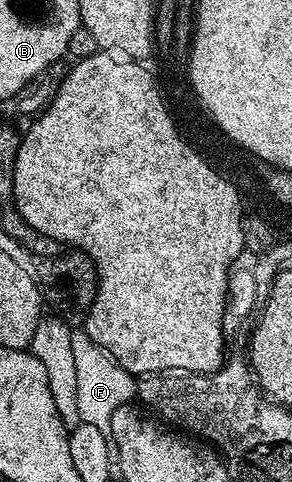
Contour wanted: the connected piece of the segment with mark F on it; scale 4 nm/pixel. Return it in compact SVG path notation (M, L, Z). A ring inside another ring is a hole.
M83 329L73 330L70 342L71 352L74 353L78 413L81 421L94 425L99 431L107 432L110 417L114 417L115 410L122 409L122 405L136 399L137 376L122 369L122 365L118 365L114 357L107 355Z

